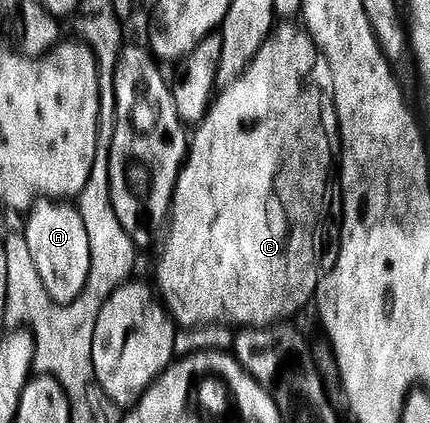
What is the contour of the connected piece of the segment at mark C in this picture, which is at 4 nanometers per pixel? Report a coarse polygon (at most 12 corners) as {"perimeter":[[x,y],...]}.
{"perimeter":[[286,21],[188,143],[155,288],[186,327],[311,306],[334,78]]}

